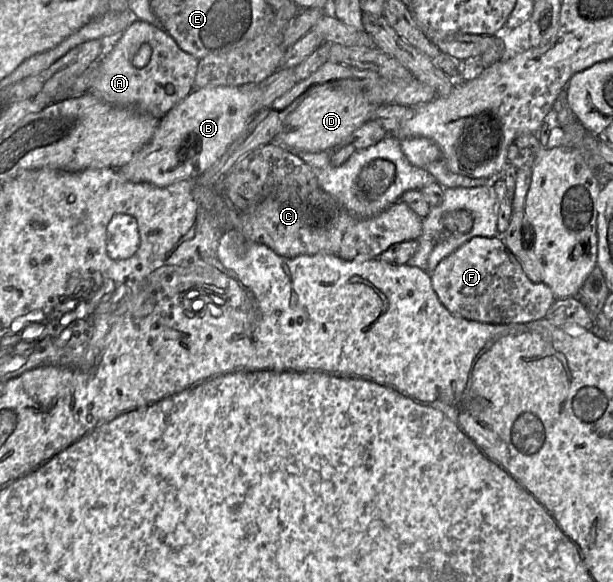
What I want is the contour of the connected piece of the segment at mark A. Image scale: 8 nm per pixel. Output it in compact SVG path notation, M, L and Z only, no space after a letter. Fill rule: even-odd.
M136 19L121 35L104 37L102 40L103 56L98 63L98 74L87 93L106 103L135 107L161 119L193 91L198 60L181 50L160 26ZM143 44L151 47L151 57L146 66L136 68L132 60Z

